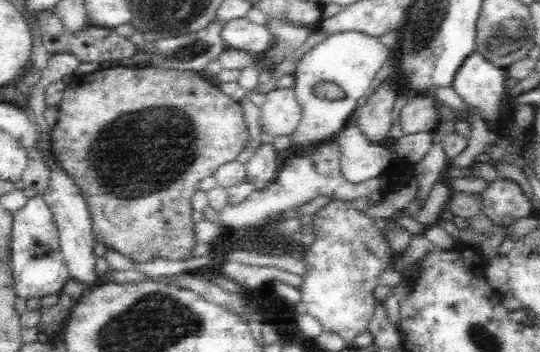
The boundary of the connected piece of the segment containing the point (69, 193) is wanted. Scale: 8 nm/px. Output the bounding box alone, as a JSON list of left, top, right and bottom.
[35,128,102,288]

